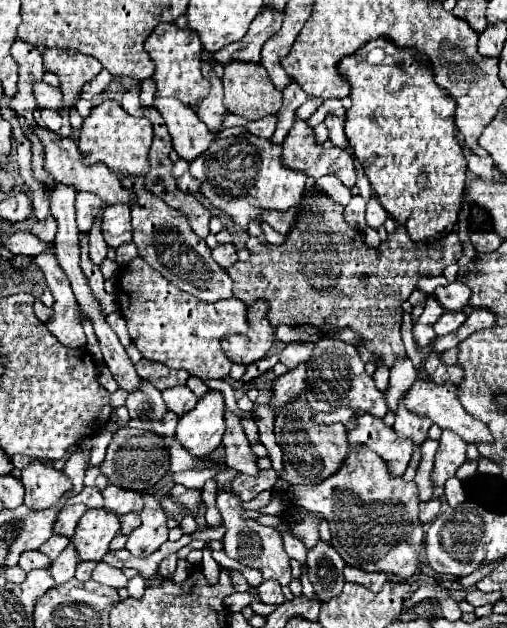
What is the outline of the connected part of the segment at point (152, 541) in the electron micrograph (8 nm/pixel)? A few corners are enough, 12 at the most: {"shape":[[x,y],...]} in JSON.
{"shape":[[143,494],[141,526],[127,550],[147,558],[167,540],[167,516],[153,494]]}

